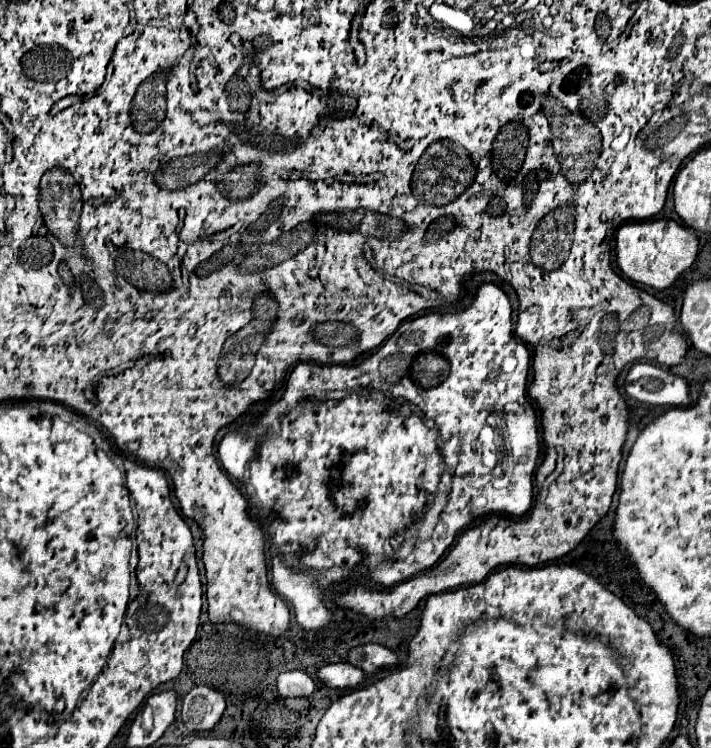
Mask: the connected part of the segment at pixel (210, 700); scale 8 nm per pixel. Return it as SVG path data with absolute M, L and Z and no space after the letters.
M195 686L181 702L181 720L189 732L209 732L225 712L225 696L209 686Z

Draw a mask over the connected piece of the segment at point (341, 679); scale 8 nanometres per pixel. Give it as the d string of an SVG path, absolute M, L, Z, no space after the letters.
M339 662L339 664L321 666L317 670L317 678L329 688L349 688L349 686L359 686L365 674L351 664Z

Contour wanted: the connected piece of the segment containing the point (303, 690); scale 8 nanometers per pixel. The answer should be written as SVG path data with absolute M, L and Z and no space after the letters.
M291 670L291 672L279 674L275 678L275 686L283 698L309 696L315 690L315 680L309 674L305 674L303 670Z

